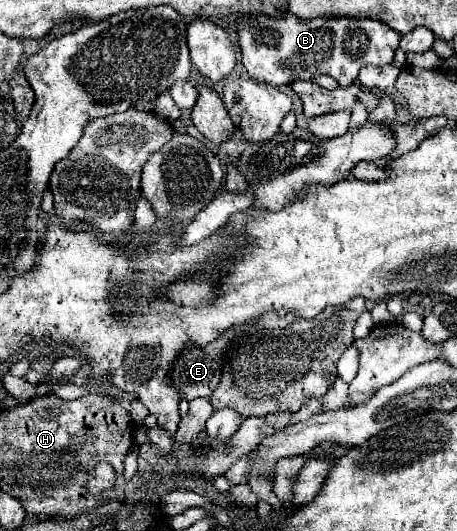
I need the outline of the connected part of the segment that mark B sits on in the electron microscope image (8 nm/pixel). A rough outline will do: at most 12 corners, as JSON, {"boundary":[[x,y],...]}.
{"boundary":[[239,18],[251,78],[271,86],[391,64],[401,38],[357,18]]}

